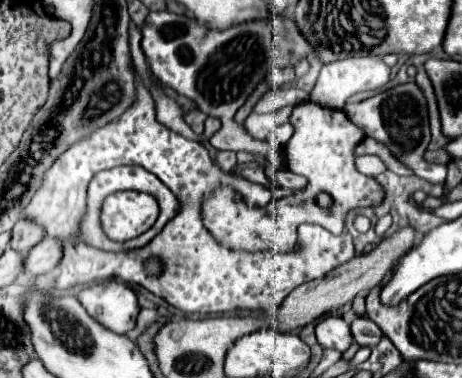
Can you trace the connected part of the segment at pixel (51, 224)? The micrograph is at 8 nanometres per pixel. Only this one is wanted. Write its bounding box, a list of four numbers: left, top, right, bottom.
[24,78,354,314]

